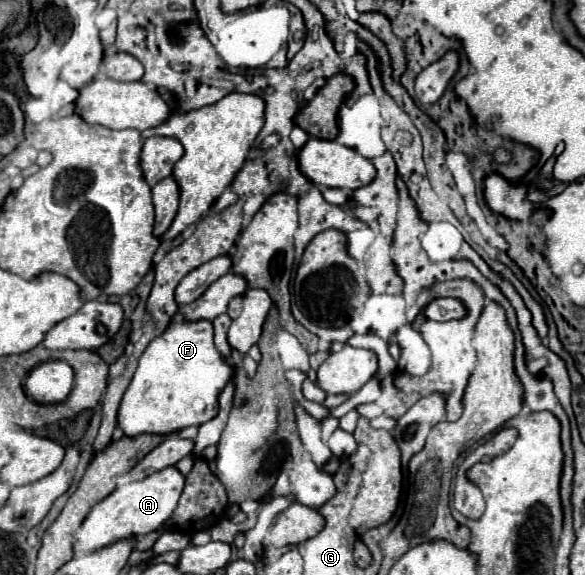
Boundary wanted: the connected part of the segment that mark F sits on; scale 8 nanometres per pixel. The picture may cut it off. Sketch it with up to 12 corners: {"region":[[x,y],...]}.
{"region":[[211,321],[171,323],[123,395],[125,435],[217,417]]}

